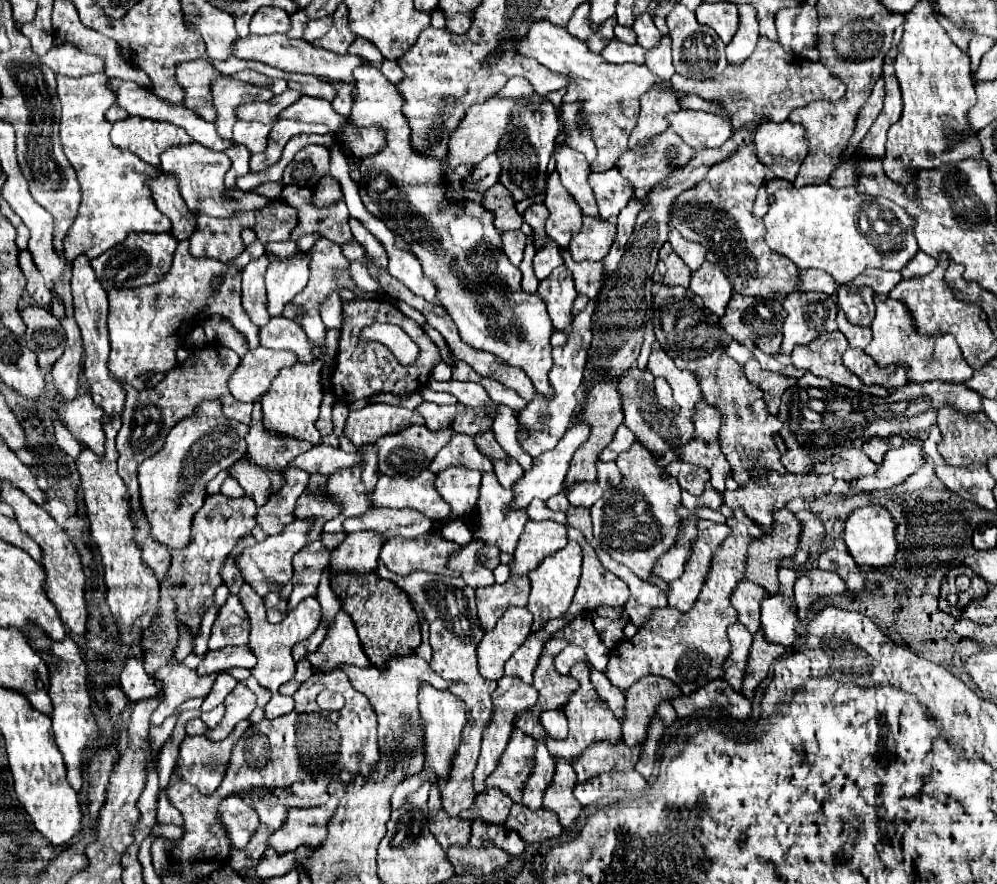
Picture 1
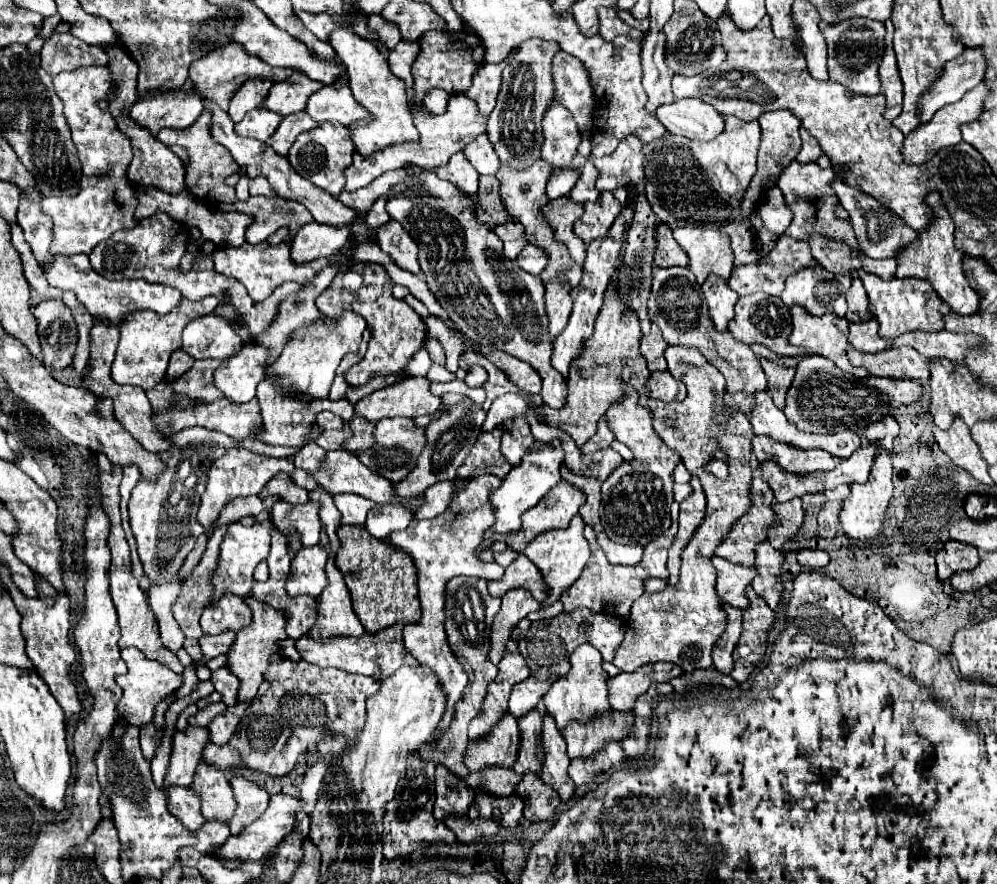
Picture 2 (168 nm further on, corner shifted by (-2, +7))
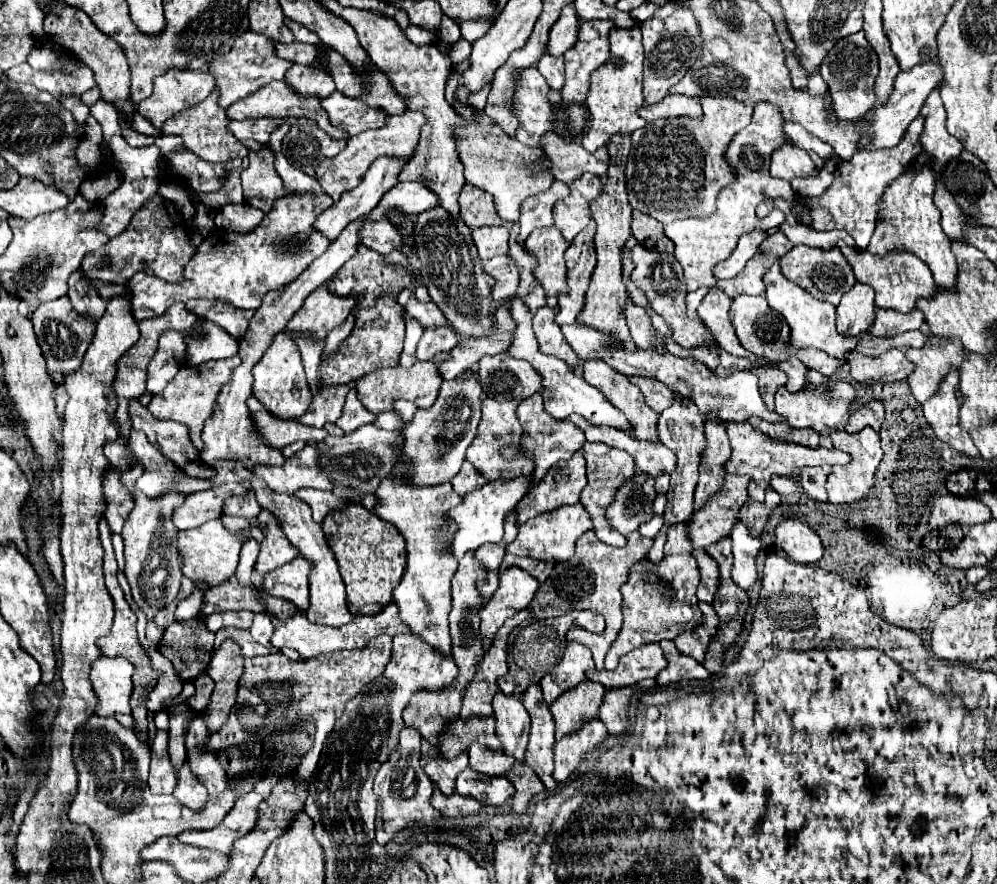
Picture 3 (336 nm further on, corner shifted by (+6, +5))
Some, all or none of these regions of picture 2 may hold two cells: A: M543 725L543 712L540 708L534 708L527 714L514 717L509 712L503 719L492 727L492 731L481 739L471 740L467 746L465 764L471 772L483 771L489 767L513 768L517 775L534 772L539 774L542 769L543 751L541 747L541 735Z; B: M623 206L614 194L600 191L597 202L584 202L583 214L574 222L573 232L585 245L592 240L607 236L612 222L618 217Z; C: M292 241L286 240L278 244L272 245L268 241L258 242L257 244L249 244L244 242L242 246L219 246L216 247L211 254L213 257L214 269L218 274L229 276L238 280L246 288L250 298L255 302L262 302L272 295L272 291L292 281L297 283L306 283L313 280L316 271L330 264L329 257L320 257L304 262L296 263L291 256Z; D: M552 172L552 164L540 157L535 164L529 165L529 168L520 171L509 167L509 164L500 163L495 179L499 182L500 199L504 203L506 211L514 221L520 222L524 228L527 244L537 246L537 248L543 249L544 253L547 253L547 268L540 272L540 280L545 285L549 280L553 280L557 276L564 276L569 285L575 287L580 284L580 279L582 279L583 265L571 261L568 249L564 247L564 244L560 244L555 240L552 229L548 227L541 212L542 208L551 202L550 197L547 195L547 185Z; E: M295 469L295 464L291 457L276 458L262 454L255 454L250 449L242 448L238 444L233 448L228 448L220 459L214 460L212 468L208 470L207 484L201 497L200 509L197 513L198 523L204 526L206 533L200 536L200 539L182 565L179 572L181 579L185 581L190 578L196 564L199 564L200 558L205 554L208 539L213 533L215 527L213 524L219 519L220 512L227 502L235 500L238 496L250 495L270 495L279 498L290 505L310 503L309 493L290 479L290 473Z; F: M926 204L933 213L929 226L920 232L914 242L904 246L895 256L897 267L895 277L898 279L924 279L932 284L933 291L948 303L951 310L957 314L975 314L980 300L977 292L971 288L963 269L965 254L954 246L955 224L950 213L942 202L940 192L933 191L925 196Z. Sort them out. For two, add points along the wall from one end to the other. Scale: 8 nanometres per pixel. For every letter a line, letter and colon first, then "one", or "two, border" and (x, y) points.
A: two, border (517, 718), (519, 746), (513, 767)
B: one
C: one
D: one
E: two, border (289, 473), (276, 473), (263, 486), (263, 493)
F: one

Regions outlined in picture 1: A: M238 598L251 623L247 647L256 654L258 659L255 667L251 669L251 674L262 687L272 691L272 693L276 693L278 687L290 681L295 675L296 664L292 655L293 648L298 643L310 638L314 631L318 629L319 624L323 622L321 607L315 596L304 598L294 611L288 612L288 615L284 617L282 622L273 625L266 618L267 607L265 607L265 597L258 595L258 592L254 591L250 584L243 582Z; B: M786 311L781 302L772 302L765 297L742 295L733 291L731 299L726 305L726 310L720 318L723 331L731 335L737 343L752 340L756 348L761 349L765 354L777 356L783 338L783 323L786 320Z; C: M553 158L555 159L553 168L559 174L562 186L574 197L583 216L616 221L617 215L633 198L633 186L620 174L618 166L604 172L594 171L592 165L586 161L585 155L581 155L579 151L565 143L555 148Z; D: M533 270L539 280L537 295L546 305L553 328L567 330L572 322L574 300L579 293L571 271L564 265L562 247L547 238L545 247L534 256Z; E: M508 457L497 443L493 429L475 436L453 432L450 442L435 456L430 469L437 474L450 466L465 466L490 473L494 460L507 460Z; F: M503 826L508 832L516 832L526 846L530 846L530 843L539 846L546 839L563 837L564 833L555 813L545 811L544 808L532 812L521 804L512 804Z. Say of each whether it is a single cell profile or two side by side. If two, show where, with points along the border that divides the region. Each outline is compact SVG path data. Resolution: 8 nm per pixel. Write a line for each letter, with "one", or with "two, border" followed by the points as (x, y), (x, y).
A: one
B: one
C: two, border (594, 171), (587, 178), (587, 181), (593, 191), (598, 214), (603, 219)
D: two, border (563, 265), (559, 264), (539, 280)
E: two, border (471, 436), (470, 438), (475, 446), (492, 462)
F: one

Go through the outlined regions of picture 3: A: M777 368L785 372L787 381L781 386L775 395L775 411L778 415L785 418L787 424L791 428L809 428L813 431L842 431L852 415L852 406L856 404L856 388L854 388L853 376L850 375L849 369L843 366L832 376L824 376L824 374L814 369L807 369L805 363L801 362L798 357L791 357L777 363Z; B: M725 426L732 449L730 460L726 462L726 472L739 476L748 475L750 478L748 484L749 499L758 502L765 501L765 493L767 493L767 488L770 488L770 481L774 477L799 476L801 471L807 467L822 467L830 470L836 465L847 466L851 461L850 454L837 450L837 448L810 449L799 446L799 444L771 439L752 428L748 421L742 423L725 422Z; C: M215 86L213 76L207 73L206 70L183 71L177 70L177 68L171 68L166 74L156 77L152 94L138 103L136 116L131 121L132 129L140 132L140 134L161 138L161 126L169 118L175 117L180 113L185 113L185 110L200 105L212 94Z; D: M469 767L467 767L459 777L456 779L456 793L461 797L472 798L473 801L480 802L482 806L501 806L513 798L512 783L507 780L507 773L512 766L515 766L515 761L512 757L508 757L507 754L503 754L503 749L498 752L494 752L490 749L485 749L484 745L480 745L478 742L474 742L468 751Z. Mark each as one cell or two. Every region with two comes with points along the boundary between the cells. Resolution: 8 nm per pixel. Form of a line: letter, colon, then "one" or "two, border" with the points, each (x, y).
A: two, border (807, 369), (804, 384), (797, 391), (790, 391), (785, 385)
B: one
C: two, border (136, 115), (140, 115), (159, 129)
D: two, border (468, 768), (476, 770), (485, 776), (506, 777)

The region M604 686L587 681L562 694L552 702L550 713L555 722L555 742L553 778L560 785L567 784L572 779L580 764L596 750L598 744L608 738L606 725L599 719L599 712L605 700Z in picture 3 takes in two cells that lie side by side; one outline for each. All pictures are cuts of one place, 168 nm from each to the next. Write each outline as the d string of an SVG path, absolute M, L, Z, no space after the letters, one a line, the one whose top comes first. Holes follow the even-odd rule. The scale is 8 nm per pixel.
M587 681L572 690L567 690L567 693L552 702L550 713L555 722L555 739L560 741L588 722L599 719L605 694L604 686Z
M594 719L578 731L555 742L553 778L560 785L572 779L580 764L596 750L598 744L608 738L606 725L600 719Z

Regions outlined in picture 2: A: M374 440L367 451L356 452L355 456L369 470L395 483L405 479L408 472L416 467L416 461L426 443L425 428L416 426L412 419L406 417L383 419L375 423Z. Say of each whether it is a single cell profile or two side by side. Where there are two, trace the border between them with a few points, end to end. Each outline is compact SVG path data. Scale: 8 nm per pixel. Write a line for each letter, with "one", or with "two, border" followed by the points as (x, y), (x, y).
A: one

